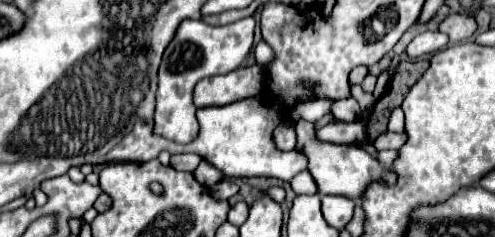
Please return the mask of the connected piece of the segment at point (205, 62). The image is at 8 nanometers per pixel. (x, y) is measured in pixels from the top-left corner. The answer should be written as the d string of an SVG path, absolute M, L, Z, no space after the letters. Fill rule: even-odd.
M245 17L231 25L213 27L203 21L185 19L171 43L163 53L159 67L159 85L157 85L157 105L155 105L155 129L153 133L175 143L189 143L197 137L199 123L195 117L197 107L193 105L193 87L197 81L214 75L227 75L235 71L247 57L253 47L255 19Z

